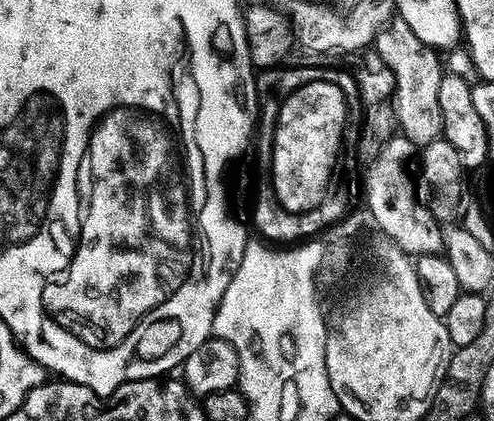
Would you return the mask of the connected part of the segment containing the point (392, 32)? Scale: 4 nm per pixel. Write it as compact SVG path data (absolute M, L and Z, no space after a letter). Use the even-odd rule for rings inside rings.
M398 19L392 20L375 36L373 49L389 67L389 71L393 71L398 132L416 147L440 140L443 137L443 120L441 103L437 100L437 87L441 85L445 72L440 54L425 43L421 43L421 39L417 39L417 35L409 31L409 23Z

